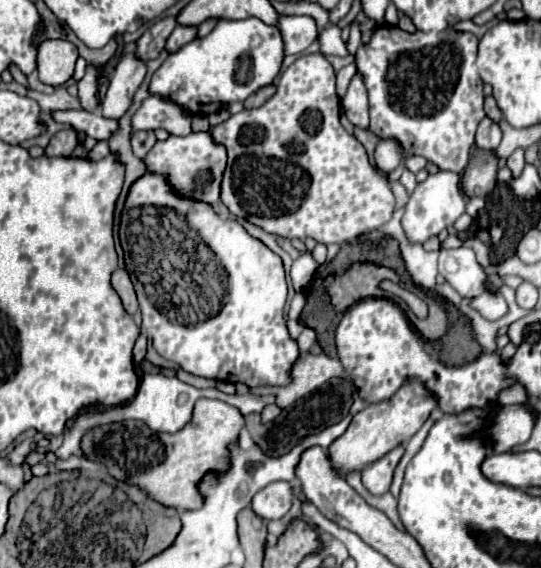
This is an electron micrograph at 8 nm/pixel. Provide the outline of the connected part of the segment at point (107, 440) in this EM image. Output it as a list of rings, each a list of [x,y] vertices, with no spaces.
[[[198,399],[194,405],[192,421],[178,433],[154,433],[142,421],[124,421],[104,427],[96,427],[82,439],[86,459],[104,463],[112,477],[118,481],[138,485],[150,493],[152,499],[174,509],[200,509],[204,497],[198,493],[198,485],[208,473],[226,473],[230,469],[230,443],[234,443],[244,427],[244,415],[218,399]]]

